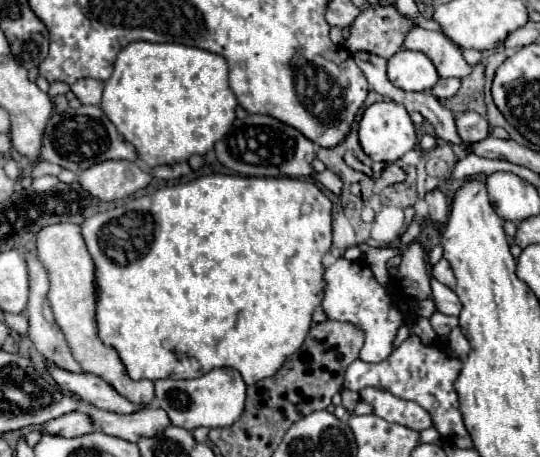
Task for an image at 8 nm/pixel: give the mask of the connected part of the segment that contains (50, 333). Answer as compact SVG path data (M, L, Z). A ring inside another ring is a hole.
M36 251L26 253L26 263L28 263L28 275L30 275L30 299L28 299L28 321L30 321L30 341L34 343L36 351L54 367L72 371L72 373L82 373L78 361L72 357L64 333L60 331L60 327L54 321L54 315L50 311L50 303L48 303L48 287L50 287L50 279L46 275L46 269L42 267Z

